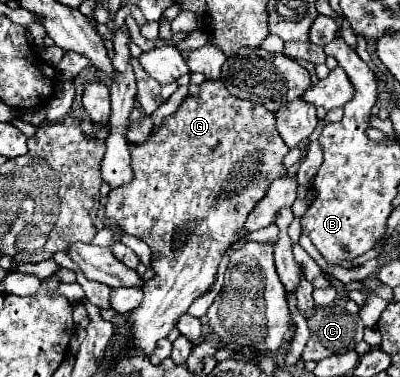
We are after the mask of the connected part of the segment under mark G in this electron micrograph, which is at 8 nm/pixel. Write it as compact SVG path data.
M221 81L203 83L199 97L187 97L181 107L171 117L163 119L163 123L153 129L143 143L131 143L129 147L133 179L111 189L105 215L121 227L123 233L149 245L155 277L145 283L143 303L129 313L127 323L121 325L117 333L125 335L135 351L151 355L157 341L167 337L175 327L175 319L187 313L189 305L215 283L223 251L235 239L235 233L243 227L247 215L265 195L271 181L285 175L281 161L289 151L275 129L275 115L257 103L227 95Z

